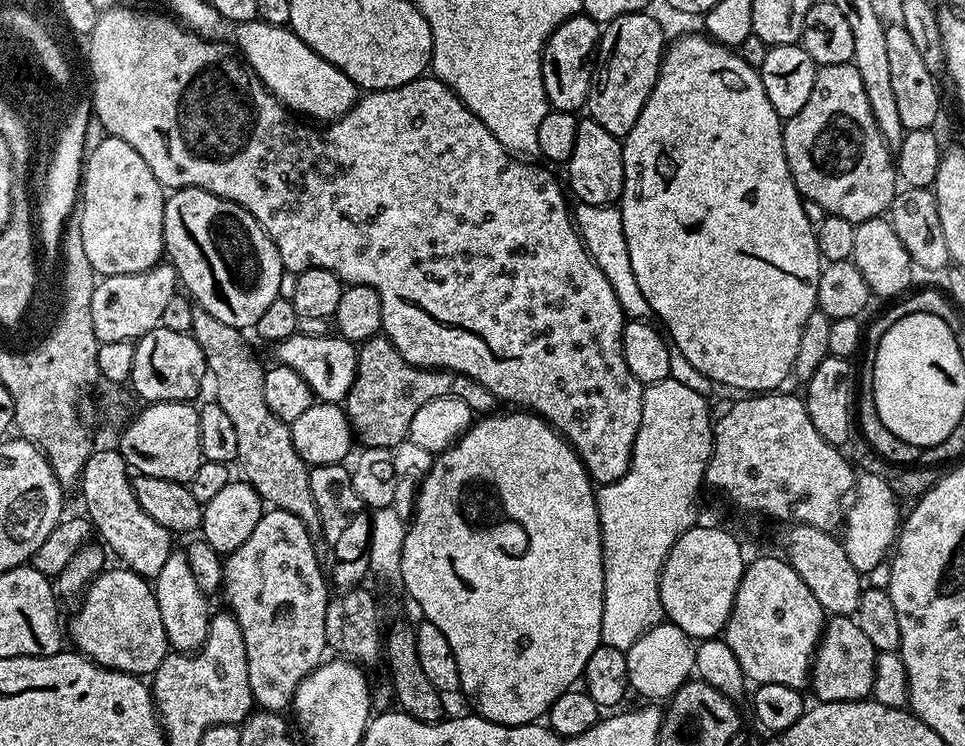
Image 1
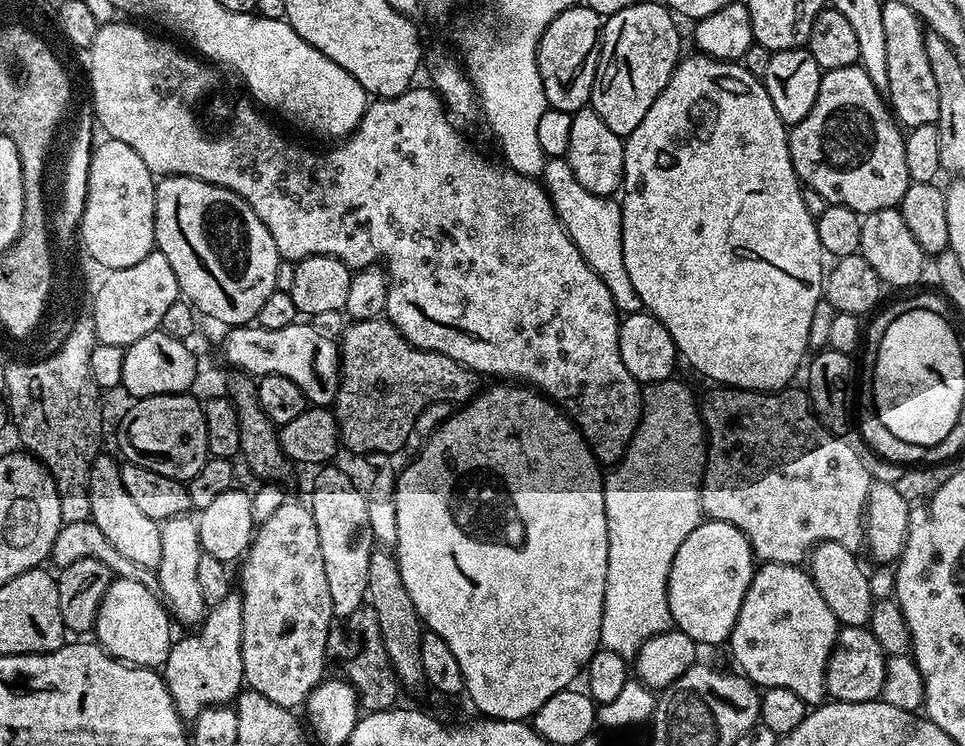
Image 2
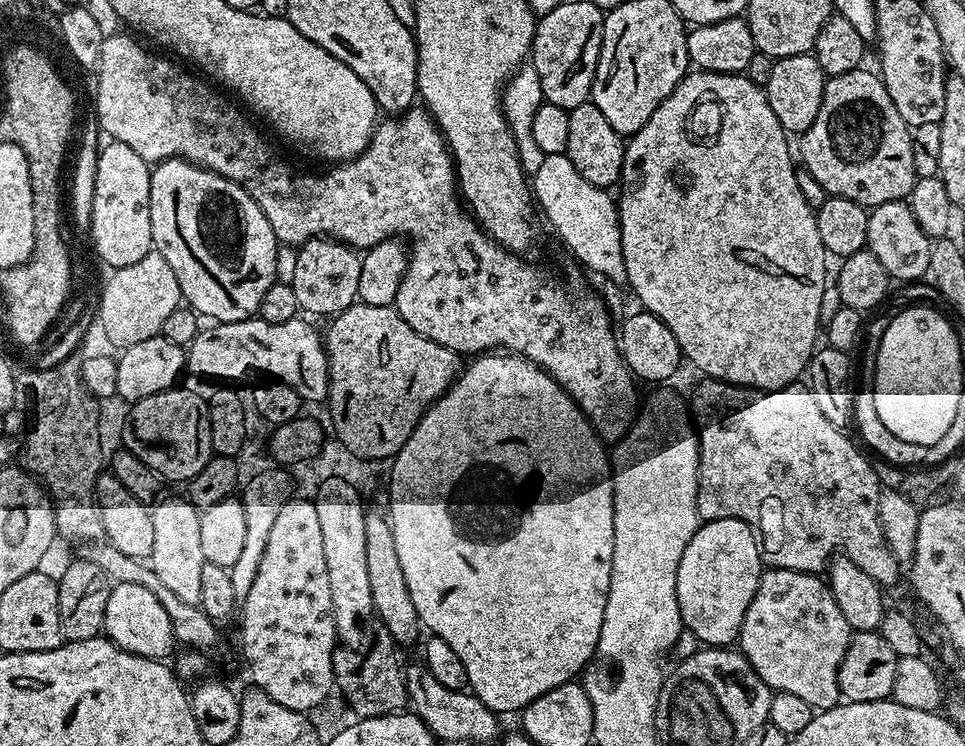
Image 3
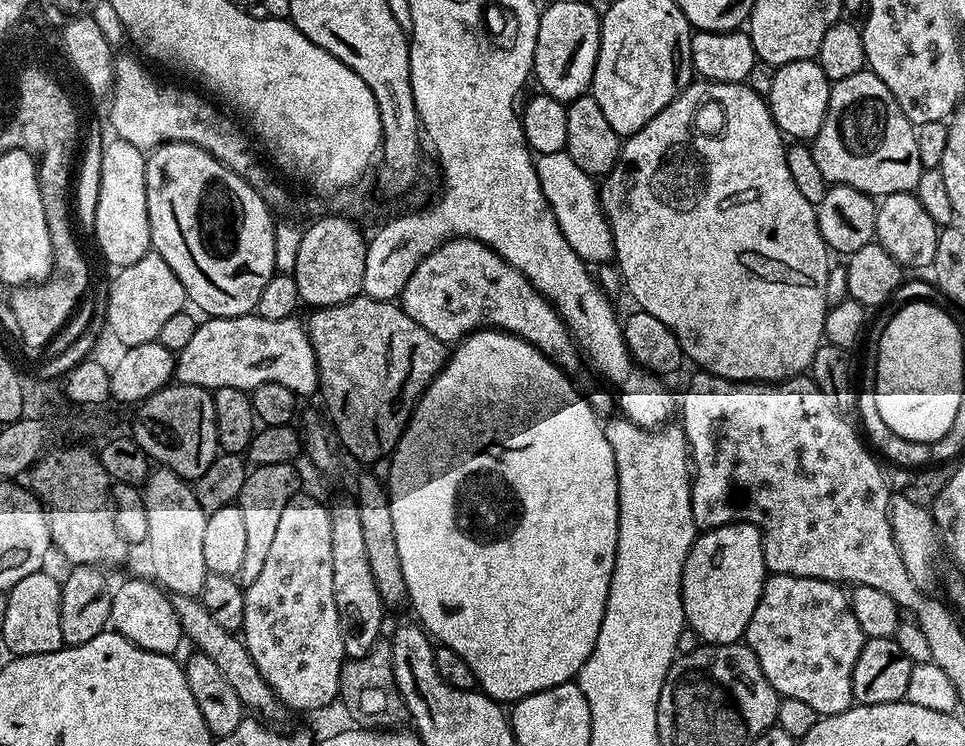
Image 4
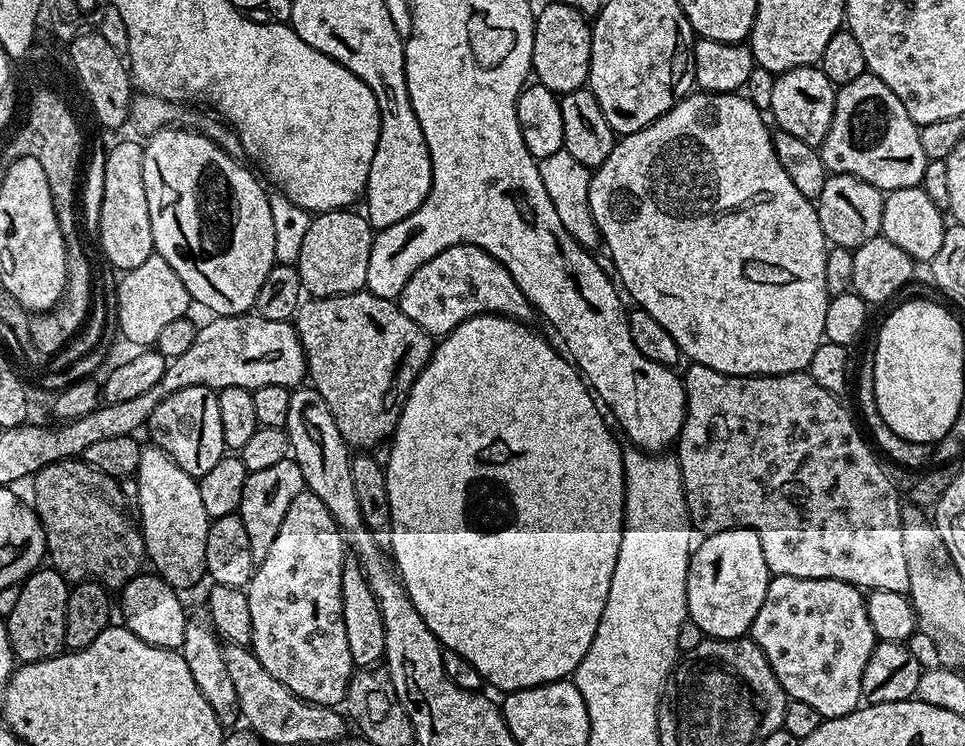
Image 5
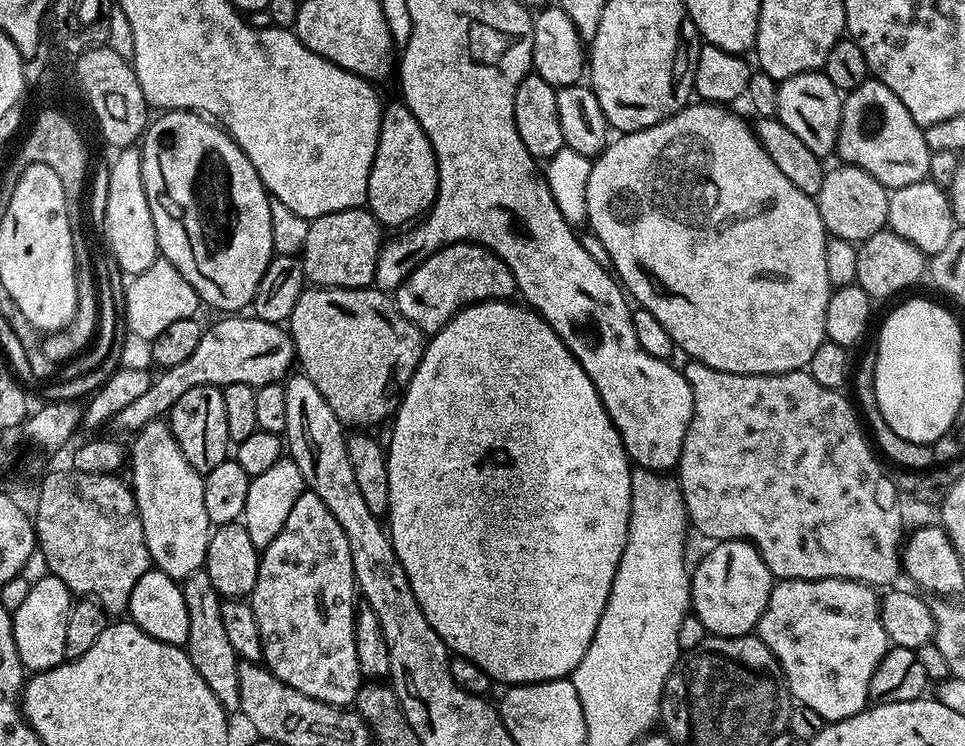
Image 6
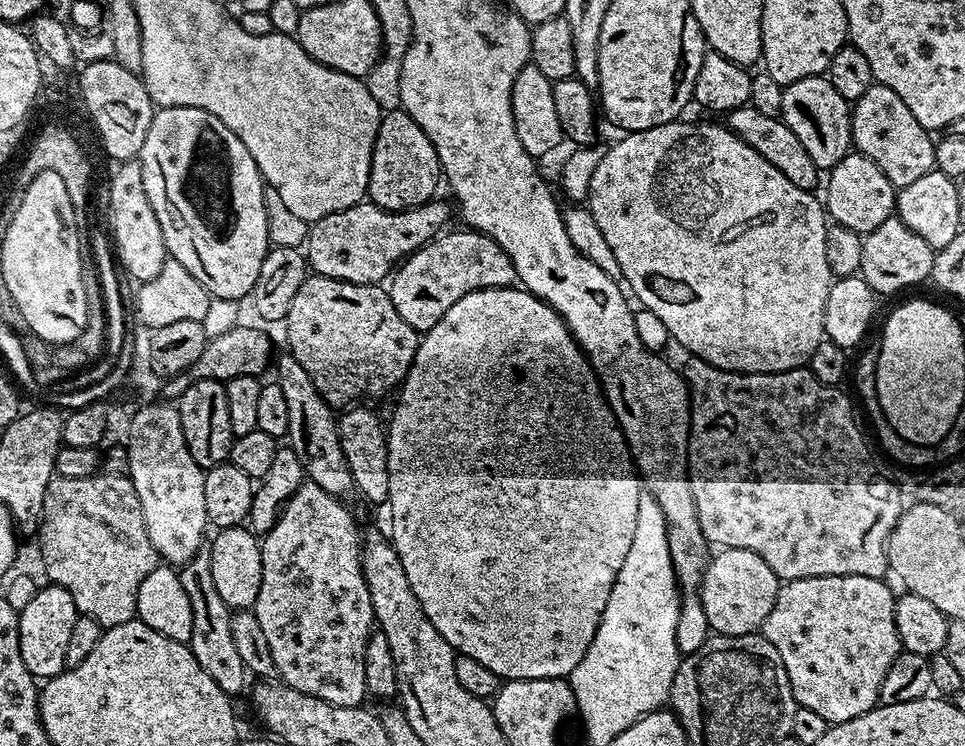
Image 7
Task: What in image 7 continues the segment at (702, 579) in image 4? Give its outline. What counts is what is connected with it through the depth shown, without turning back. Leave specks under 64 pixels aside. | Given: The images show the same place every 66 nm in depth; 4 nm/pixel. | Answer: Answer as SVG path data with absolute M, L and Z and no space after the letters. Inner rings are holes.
M720 548L719 551L709 559L708 569L704 571L700 597L702 608L706 610L706 622L709 629L717 636L741 636L751 632L759 633L766 622L766 614L774 610L774 602L778 598L778 590L782 581L750 550L738 550L737 548Z

